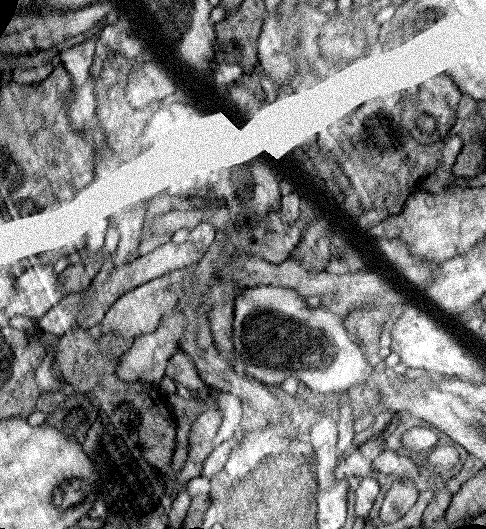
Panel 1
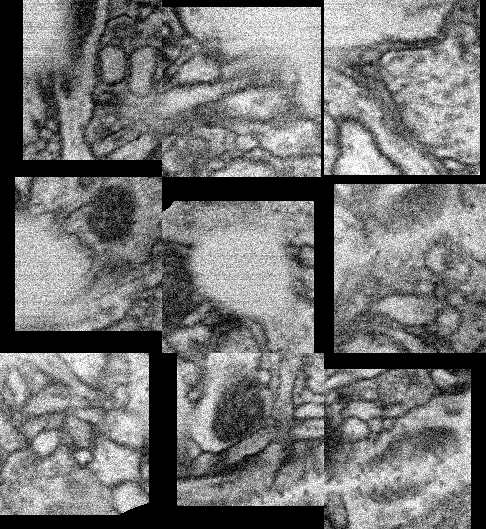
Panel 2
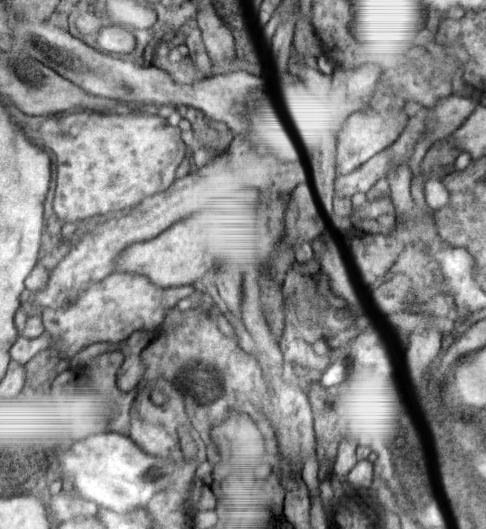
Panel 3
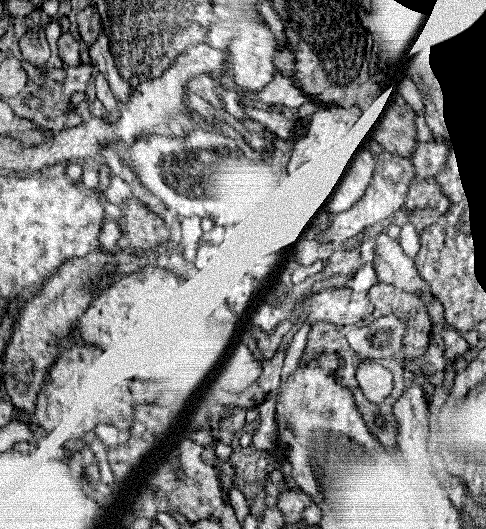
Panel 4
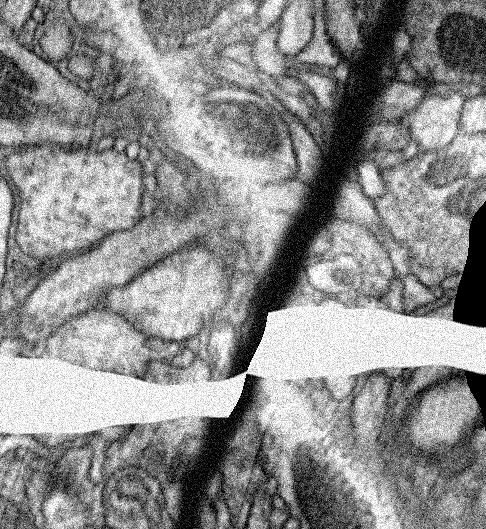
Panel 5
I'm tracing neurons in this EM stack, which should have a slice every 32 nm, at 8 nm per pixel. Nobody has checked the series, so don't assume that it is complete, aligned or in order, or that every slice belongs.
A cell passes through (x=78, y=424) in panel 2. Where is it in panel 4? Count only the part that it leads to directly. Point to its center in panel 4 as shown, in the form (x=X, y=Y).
(x=424, y=194)

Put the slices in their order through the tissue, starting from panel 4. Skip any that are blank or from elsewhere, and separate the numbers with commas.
4, 5, 1, 3, 2

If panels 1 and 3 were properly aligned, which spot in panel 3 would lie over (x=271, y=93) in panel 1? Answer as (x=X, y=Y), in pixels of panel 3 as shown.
(x=288, y=374)

